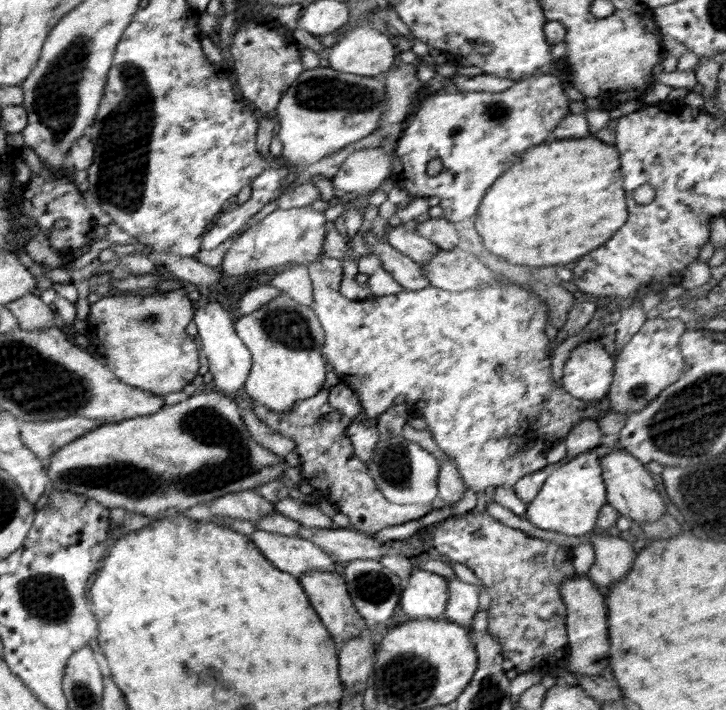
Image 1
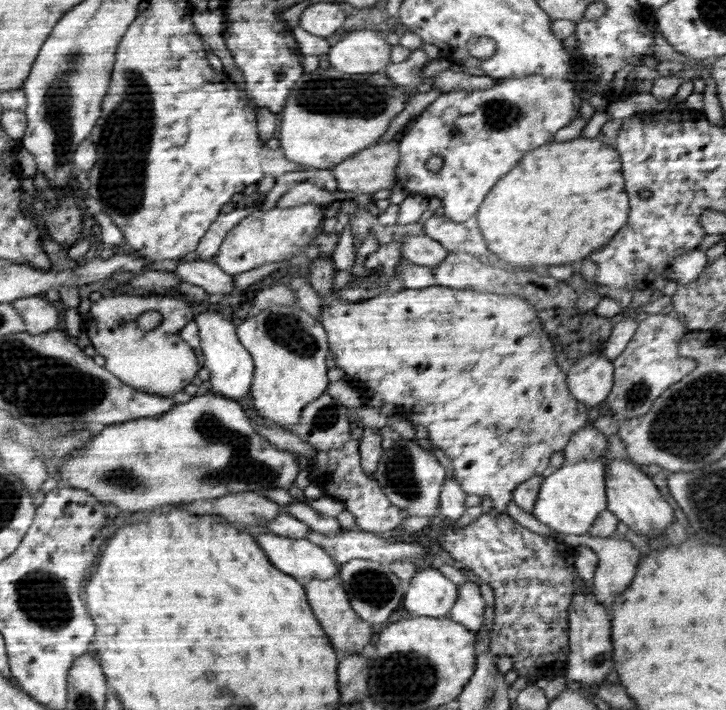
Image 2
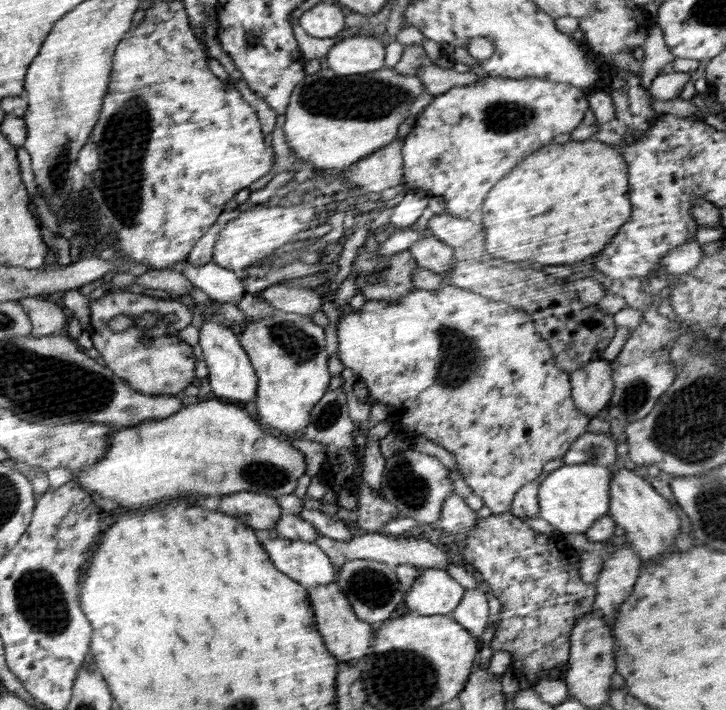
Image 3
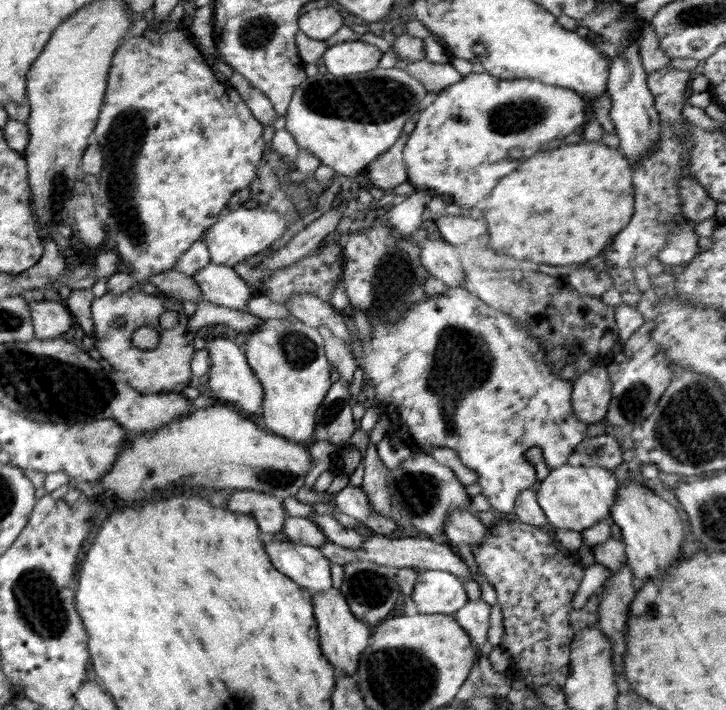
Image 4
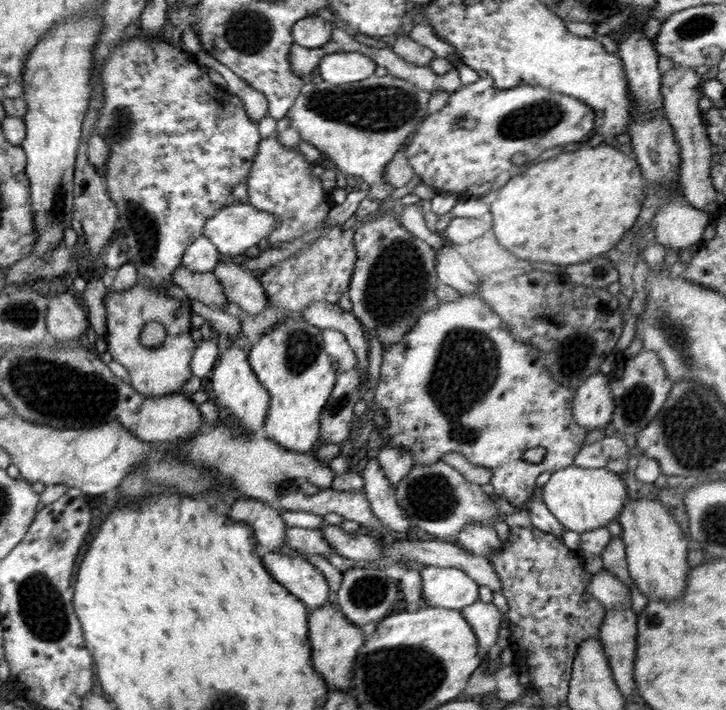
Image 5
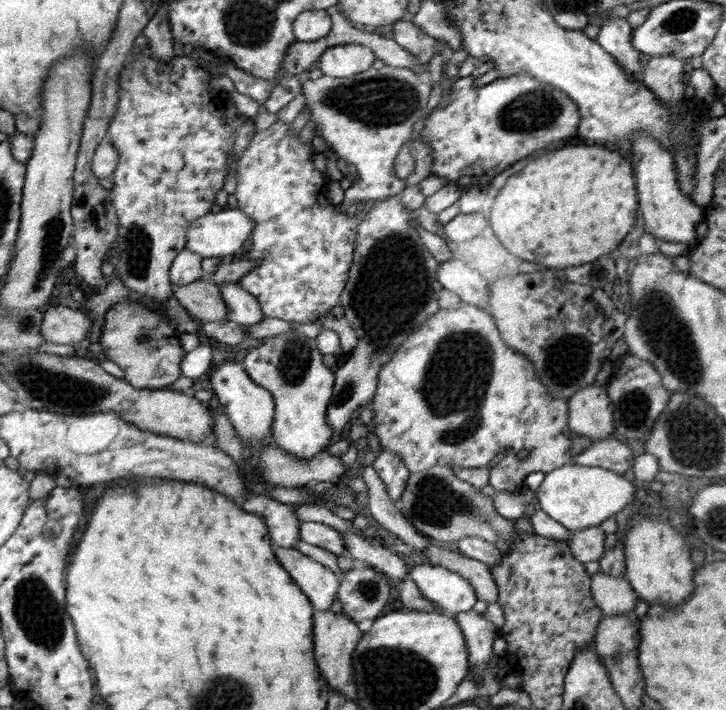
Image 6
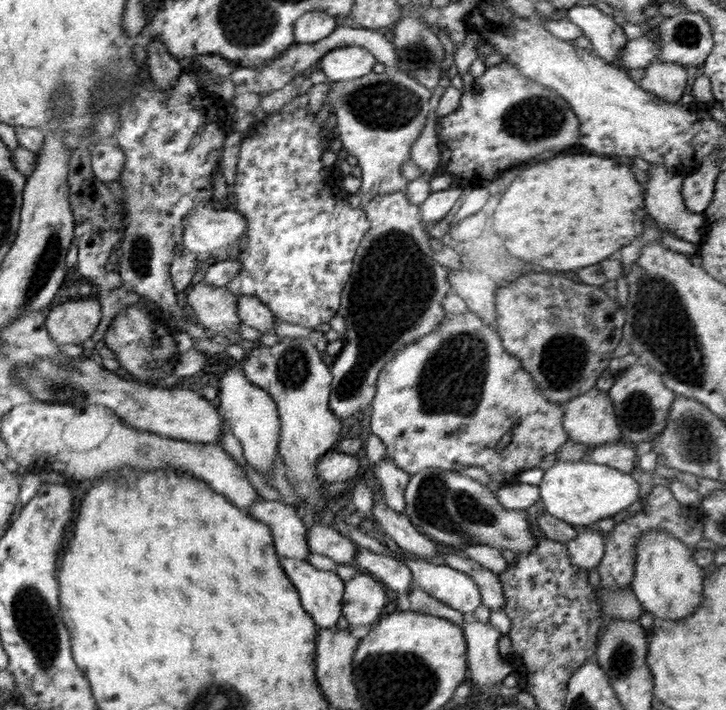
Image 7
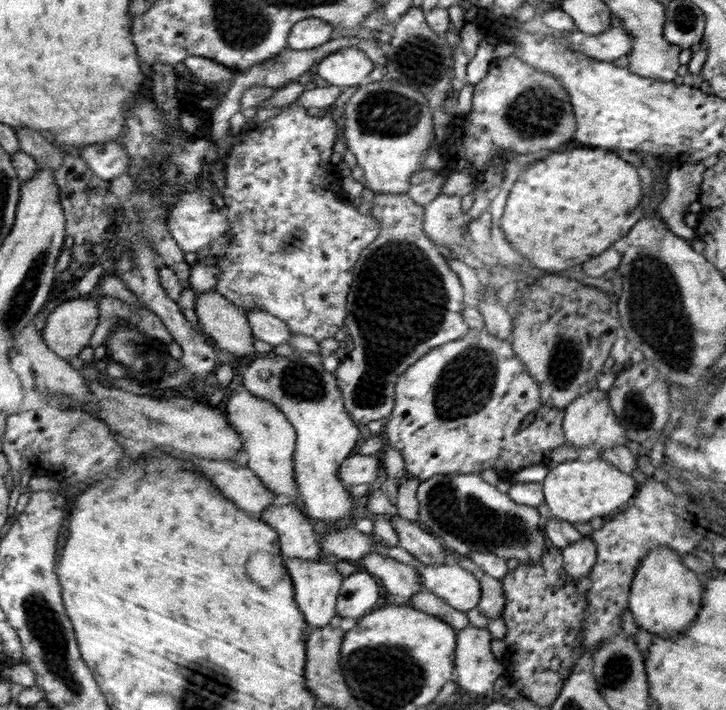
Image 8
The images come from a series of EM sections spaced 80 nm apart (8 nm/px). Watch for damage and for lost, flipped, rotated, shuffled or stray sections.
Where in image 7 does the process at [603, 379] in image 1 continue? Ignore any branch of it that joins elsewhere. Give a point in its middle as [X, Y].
[590, 420]

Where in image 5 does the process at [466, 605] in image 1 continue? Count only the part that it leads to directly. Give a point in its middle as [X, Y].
[485, 618]

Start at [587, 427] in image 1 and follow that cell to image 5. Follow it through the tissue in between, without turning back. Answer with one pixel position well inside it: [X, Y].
[611, 454]

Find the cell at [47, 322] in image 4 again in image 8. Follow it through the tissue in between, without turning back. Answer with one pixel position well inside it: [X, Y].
[69, 329]

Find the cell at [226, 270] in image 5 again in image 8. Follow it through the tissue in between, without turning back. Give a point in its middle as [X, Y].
[266, 327]

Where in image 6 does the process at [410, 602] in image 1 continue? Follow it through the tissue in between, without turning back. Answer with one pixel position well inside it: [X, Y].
[452, 593]

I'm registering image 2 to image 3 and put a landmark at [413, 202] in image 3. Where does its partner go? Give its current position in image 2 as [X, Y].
[413, 202]

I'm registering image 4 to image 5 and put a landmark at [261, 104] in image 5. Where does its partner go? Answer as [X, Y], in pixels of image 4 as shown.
[264, 101]

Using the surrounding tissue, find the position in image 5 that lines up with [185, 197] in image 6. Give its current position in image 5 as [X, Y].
[189, 190]

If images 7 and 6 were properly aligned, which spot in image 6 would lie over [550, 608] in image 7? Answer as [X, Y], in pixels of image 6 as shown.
[548, 608]

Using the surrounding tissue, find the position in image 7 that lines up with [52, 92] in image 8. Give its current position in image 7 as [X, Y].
[58, 97]

